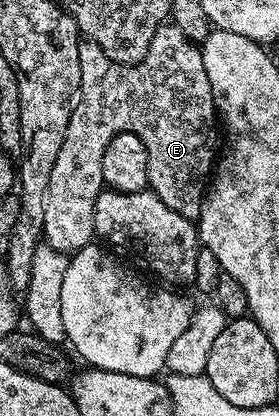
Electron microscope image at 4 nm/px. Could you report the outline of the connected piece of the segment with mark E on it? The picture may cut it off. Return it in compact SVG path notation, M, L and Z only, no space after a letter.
M173 24L160 26L147 56L131 66L111 62L92 42L81 41L80 97L72 108L70 124L62 140L62 152L58 152L58 160L54 160L54 172L50 172L50 188L46 196L43 241L53 250L68 256L89 245L93 239L96 197L102 189L102 156L106 152L106 144L110 144L110 140L114 140L114 136L122 132L134 132L142 140L142 144L146 145L147 176L152 192L179 215L193 220L199 217L218 154L218 111L200 51L201 49Z

